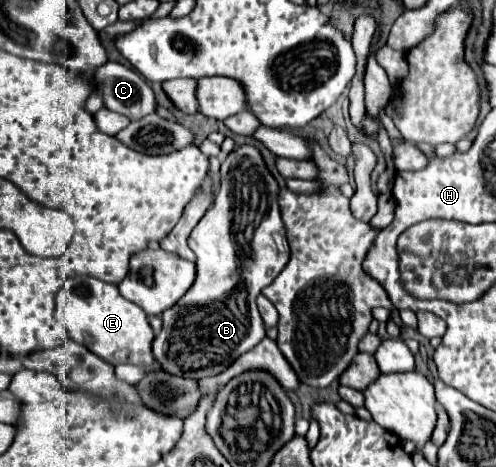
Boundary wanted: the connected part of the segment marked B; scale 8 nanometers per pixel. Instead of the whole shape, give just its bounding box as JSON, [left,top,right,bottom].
[153,144,289,378]

